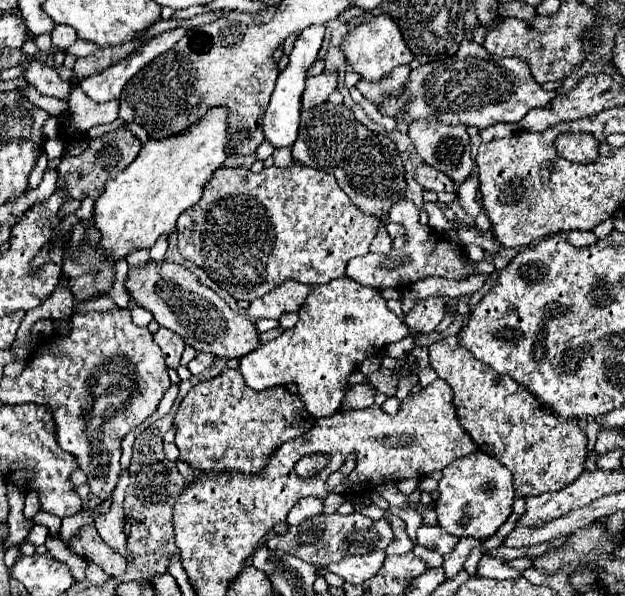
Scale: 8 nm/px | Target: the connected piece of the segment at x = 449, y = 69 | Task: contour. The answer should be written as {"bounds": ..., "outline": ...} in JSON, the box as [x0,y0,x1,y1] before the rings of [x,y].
{"bounds":[383,39,557,129],"outline":[[[463,39],[459,53],[447,57],[445,61],[433,61],[421,65],[409,75],[409,89],[405,89],[405,99],[389,101],[383,115],[399,119],[407,105],[407,123],[413,123],[417,117],[427,117],[437,113],[445,125],[469,125],[485,129],[493,123],[517,123],[535,107],[549,107],[557,97],[557,91],[545,91],[531,75],[527,61],[509,57],[493,57],[485,47],[475,41]]]}

